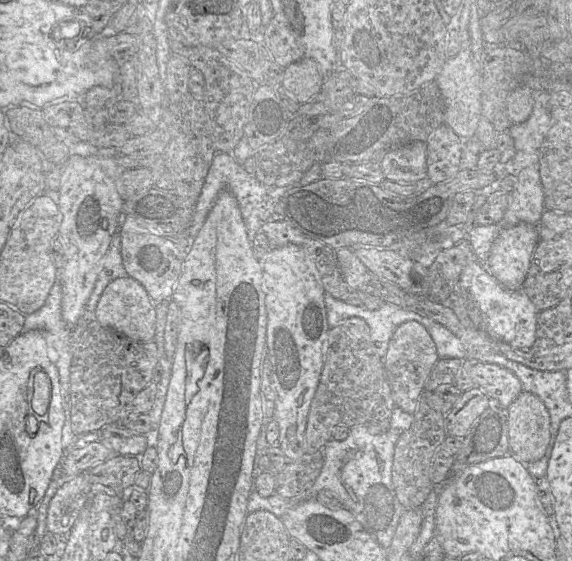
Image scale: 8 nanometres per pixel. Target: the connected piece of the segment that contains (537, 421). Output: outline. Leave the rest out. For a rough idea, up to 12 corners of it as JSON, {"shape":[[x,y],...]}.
{"shape":[[521,391],[507,409],[509,453],[544,457],[550,416]]}

